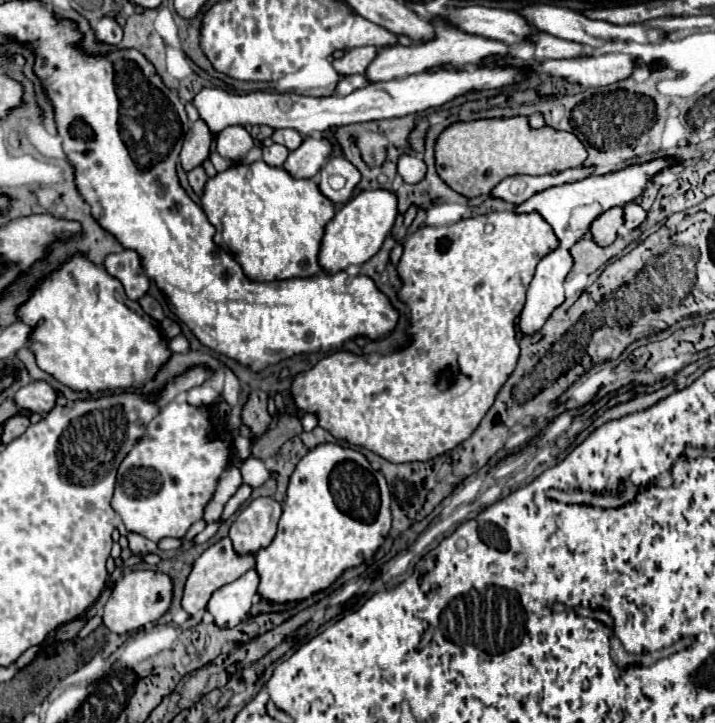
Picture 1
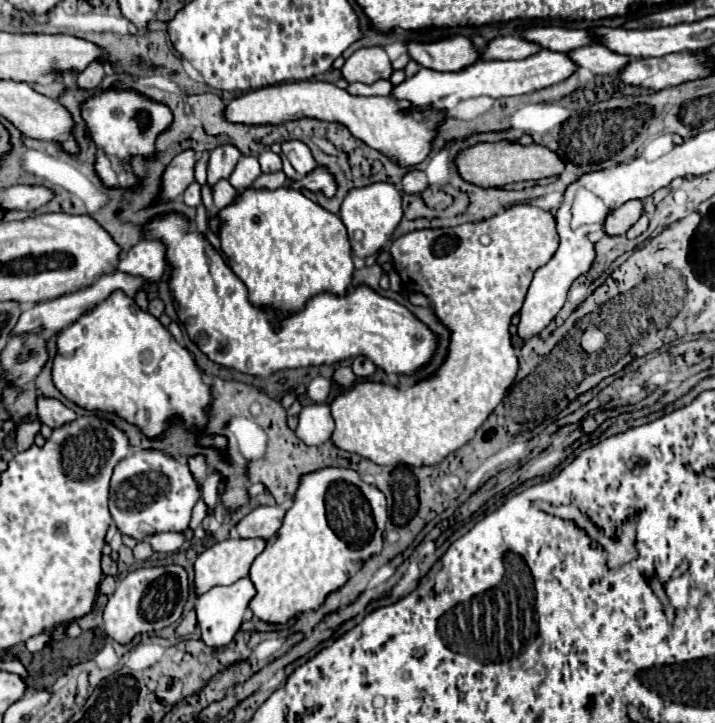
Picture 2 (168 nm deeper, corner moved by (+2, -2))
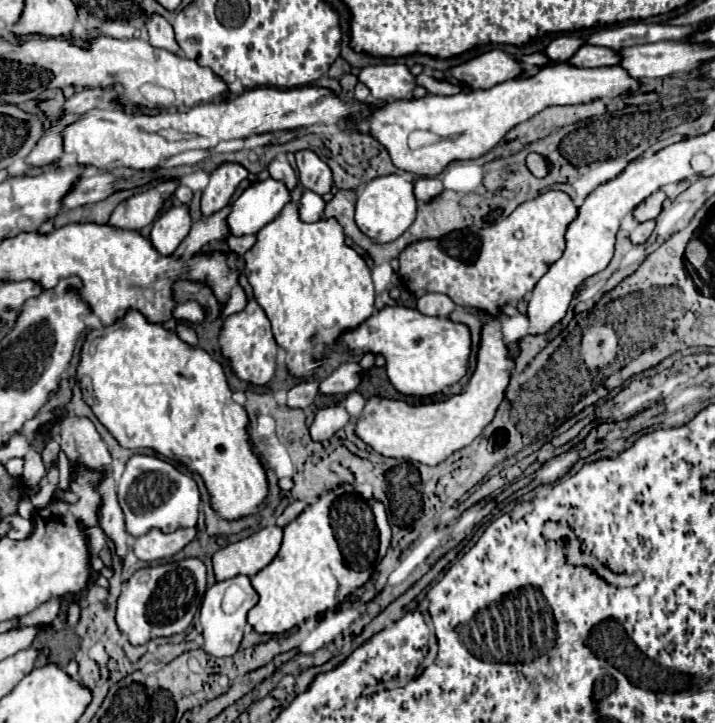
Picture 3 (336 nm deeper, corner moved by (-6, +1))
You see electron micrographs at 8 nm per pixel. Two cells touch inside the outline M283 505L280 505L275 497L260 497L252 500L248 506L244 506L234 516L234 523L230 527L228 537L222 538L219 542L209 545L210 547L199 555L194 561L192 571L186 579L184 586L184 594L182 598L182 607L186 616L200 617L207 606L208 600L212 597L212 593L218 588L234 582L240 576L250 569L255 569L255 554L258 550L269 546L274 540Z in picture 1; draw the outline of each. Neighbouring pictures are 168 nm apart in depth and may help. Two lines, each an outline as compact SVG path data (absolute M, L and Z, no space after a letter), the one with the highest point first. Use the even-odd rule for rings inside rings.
M260 497L252 500L234 516L229 537L235 552L240 555L256 554L274 540L283 505L275 497Z
M224 537L219 542L209 545L210 547L199 555L199 558L194 561L192 571L186 579L184 586L184 594L182 598L182 607L186 616L191 618L192 616L200 617L207 606L208 600L212 597L212 593L218 588L234 582L240 576L243 576L245 572L250 569L255 569L256 558L254 554L240 555L235 552L233 548L233 542L231 538Z

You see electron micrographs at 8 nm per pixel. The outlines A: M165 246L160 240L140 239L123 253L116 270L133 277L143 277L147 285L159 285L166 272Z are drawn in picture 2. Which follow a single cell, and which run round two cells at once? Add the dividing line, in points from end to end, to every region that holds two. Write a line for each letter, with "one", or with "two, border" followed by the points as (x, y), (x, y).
A: one

